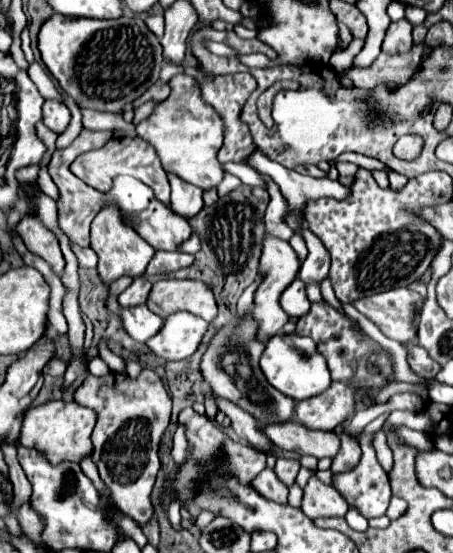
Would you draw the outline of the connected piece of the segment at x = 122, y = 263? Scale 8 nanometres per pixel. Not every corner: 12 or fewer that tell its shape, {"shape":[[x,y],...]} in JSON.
{"shape":[[116,204],[92,222],[90,246],[106,284],[142,276],[154,256]]}

